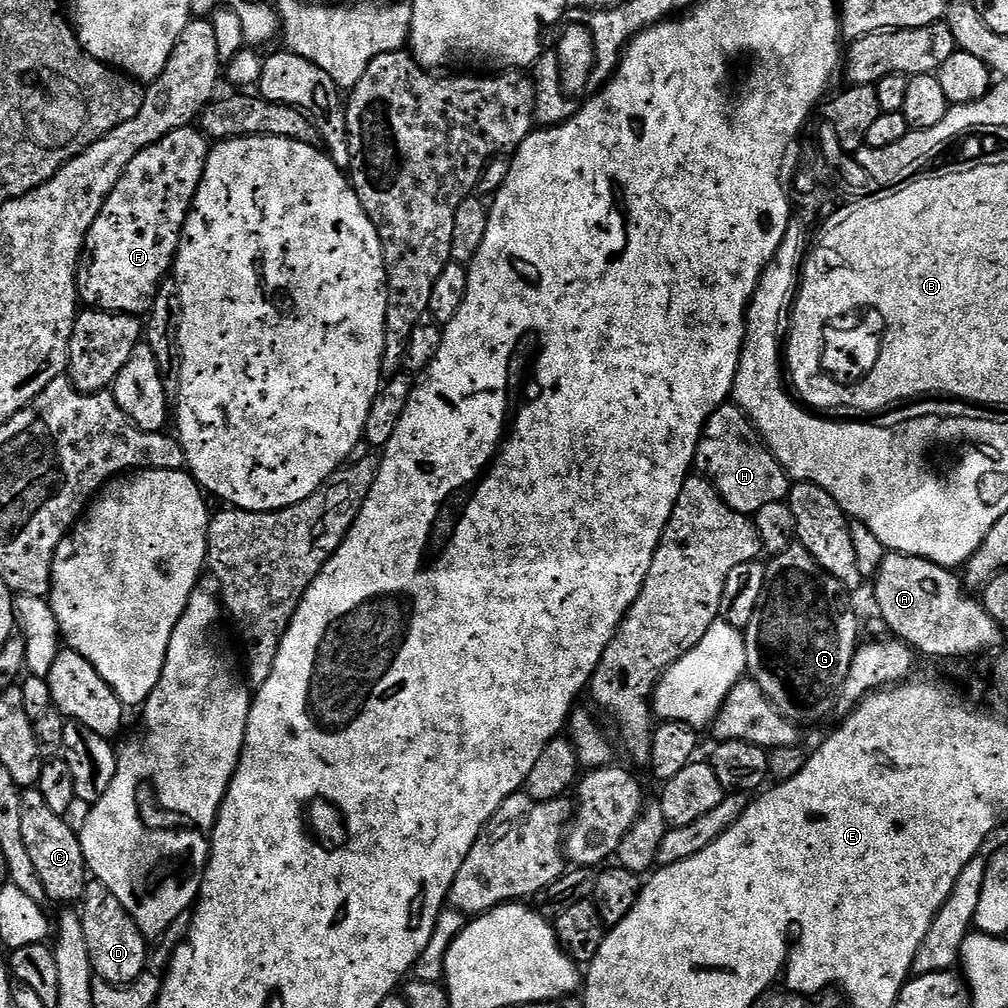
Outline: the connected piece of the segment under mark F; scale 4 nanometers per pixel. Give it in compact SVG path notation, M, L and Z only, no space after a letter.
M189 126L166 134L166 138L142 150L138 158L134 158L134 162L126 166L122 178L118 178L118 186L114 186L110 198L106 198L98 218L94 218L94 226L90 226L84 240L76 288L80 292L81 301L87 307L101 308L107 312L125 312L138 317L151 312L156 291L173 267L188 211L192 208L204 177L209 151L208 137L199 127Z

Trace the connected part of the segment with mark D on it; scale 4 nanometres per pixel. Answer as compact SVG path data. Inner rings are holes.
M89 879L82 897L82 930L84 948L88 951L88 960L97 977L111 984L132 984L149 967L149 941L141 934L134 918L127 913L118 898L99 881Z

